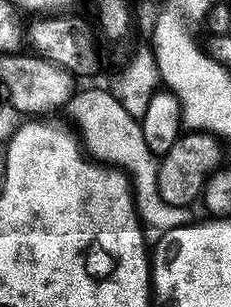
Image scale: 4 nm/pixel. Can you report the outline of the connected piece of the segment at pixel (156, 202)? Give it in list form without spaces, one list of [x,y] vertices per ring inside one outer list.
[[[101,86],[101,88],[88,88],[84,91],[83,89],[77,91],[66,105],[67,112],[79,130],[77,130],[77,133],[80,135],[81,143],[89,157],[107,167],[118,168],[128,177],[131,182],[136,212],[139,214],[141,225],[145,229],[149,231],[152,229],[159,234],[193,221],[194,216],[192,216],[193,209],[191,207],[187,205],[182,207],[171,206],[158,192],[157,170],[159,168],[159,157],[152,153],[152,149],[146,141],[146,136],[143,134],[141,121],[128,114],[128,111],[114,98],[108,89]]]

